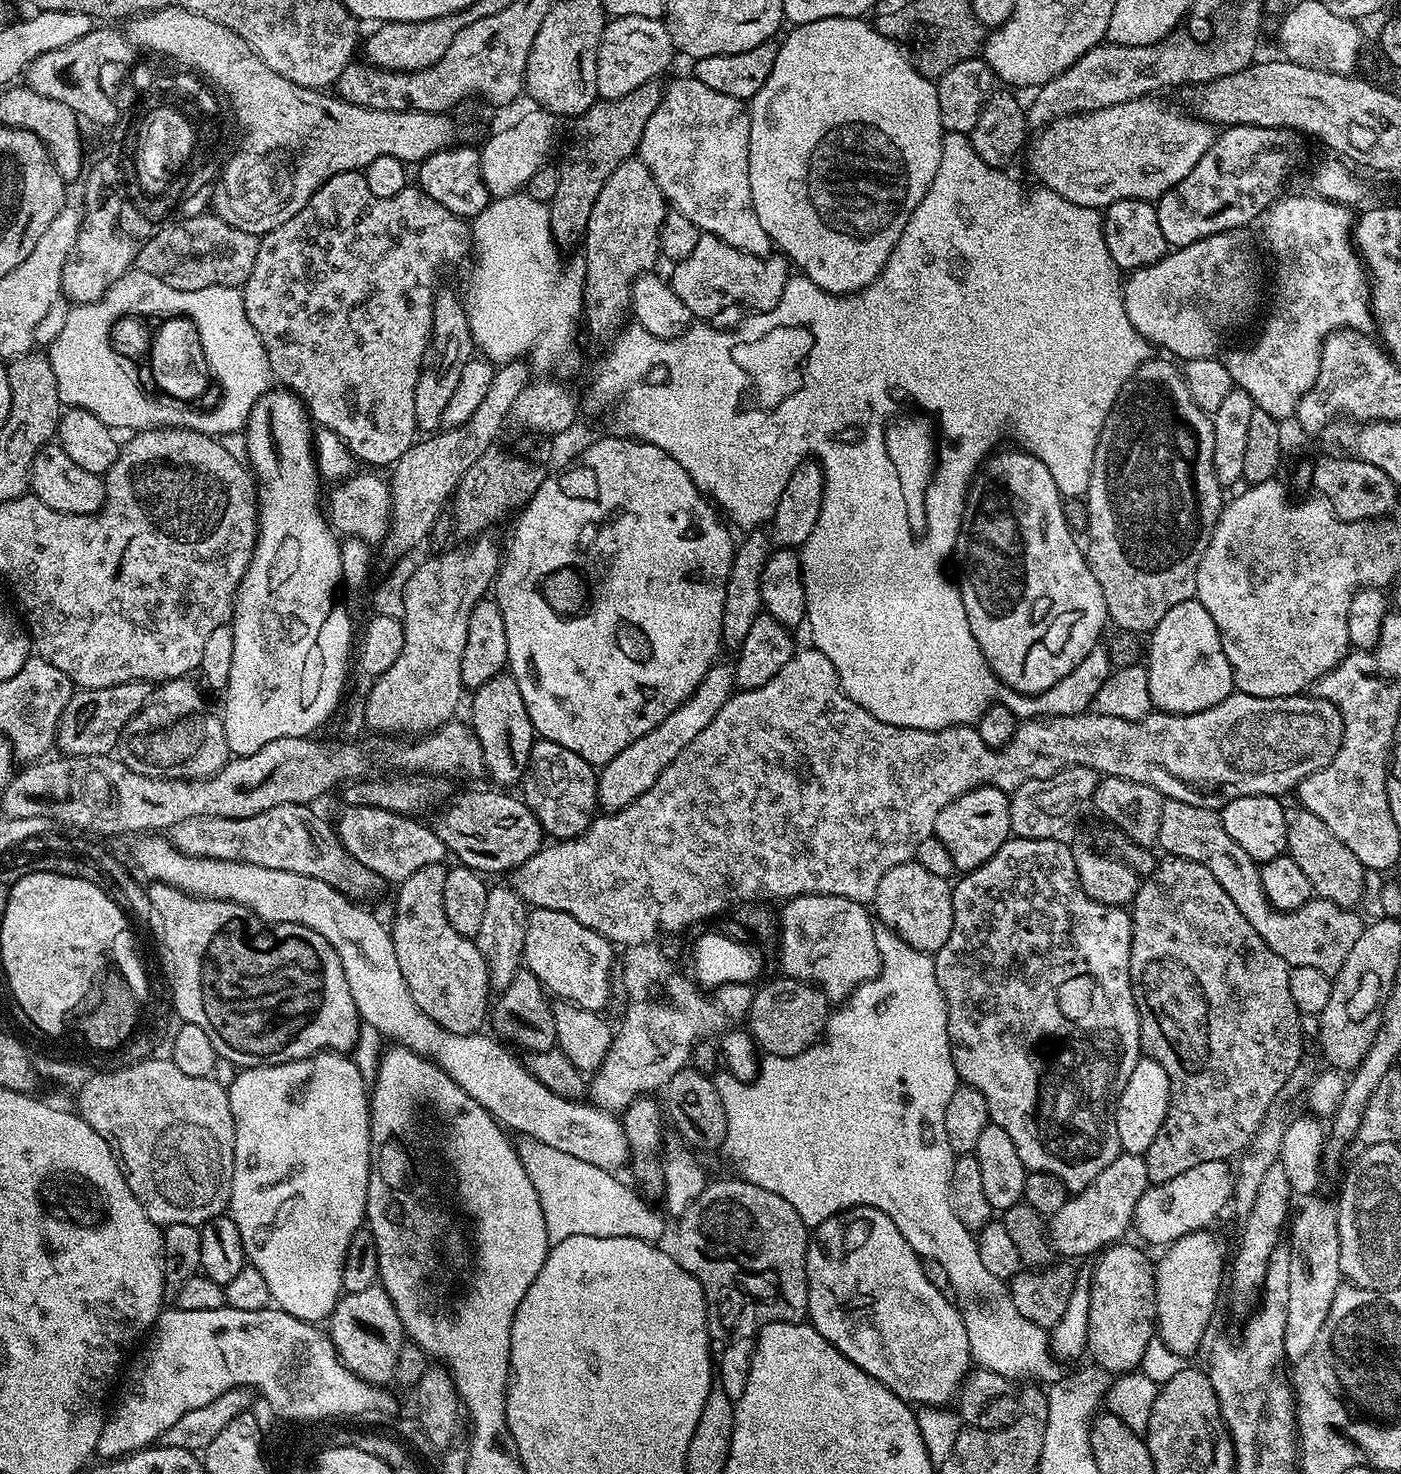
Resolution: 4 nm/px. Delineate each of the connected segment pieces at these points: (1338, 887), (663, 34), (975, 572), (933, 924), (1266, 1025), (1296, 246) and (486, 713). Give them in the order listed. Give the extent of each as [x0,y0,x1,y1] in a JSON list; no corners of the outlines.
[[1286,810,1366,909],[596,16,674,100],[955,447,1109,696],[874,862,954,954],[1130,856,1304,1184],[1223,194,1374,422],[470,674,538,785]]

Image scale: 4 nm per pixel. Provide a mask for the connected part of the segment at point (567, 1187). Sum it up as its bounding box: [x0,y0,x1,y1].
[514,1134,665,1242]

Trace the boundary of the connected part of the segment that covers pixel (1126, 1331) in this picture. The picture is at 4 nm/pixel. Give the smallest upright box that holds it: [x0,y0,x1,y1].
[1087,1242,1157,1374]

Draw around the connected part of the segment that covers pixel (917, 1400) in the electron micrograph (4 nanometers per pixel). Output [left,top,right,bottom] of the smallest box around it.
[806,1204,973,1406]

